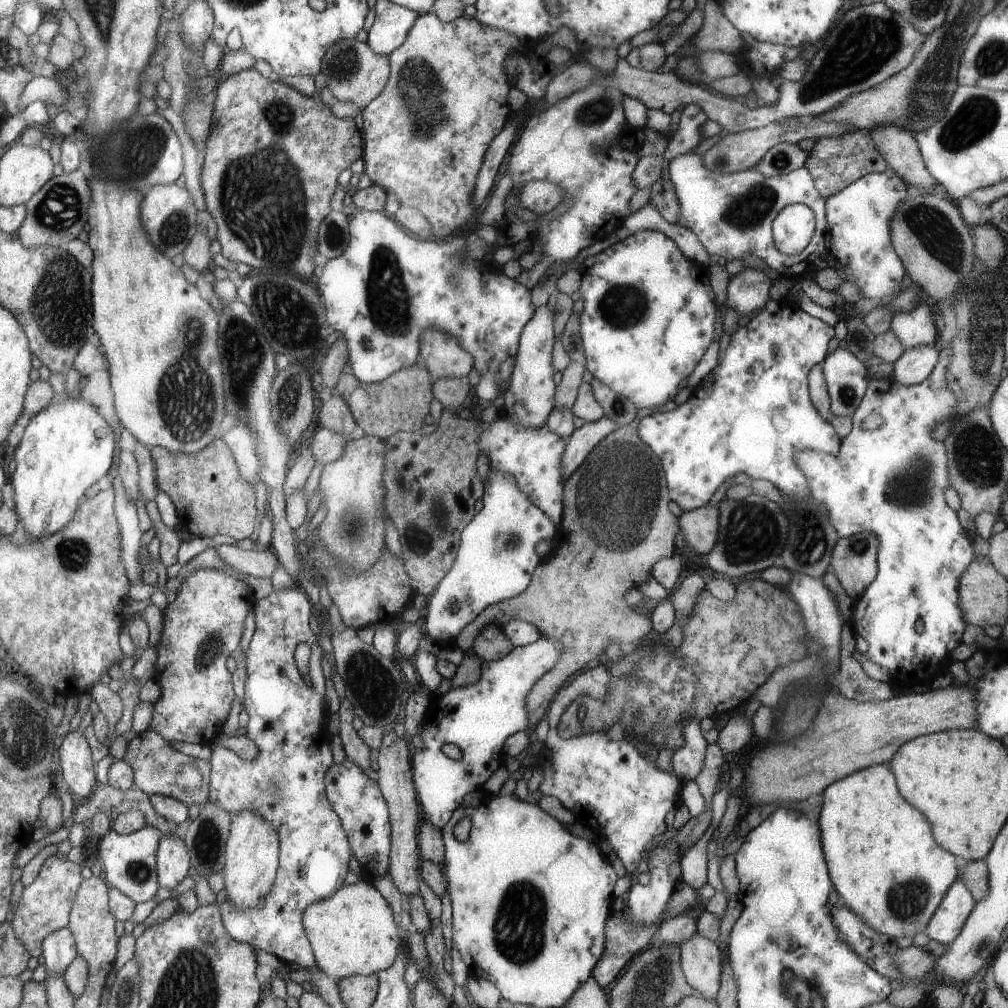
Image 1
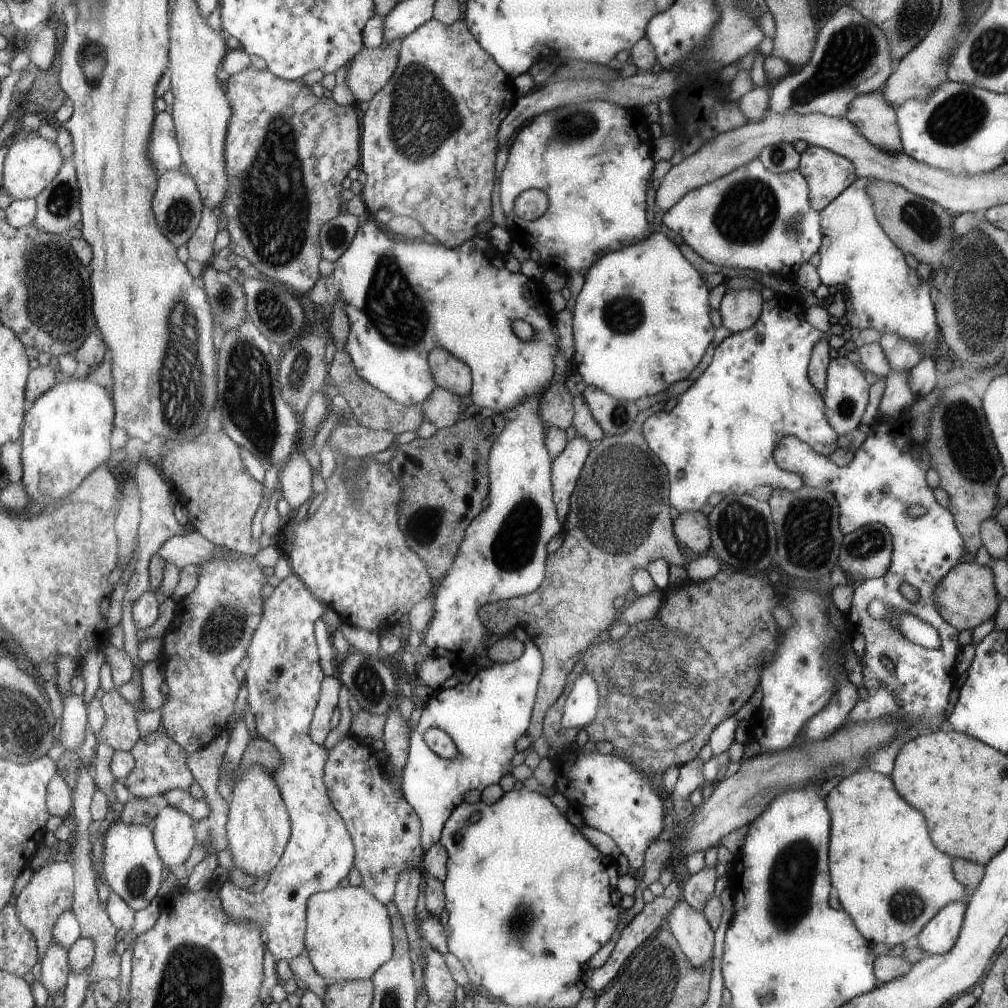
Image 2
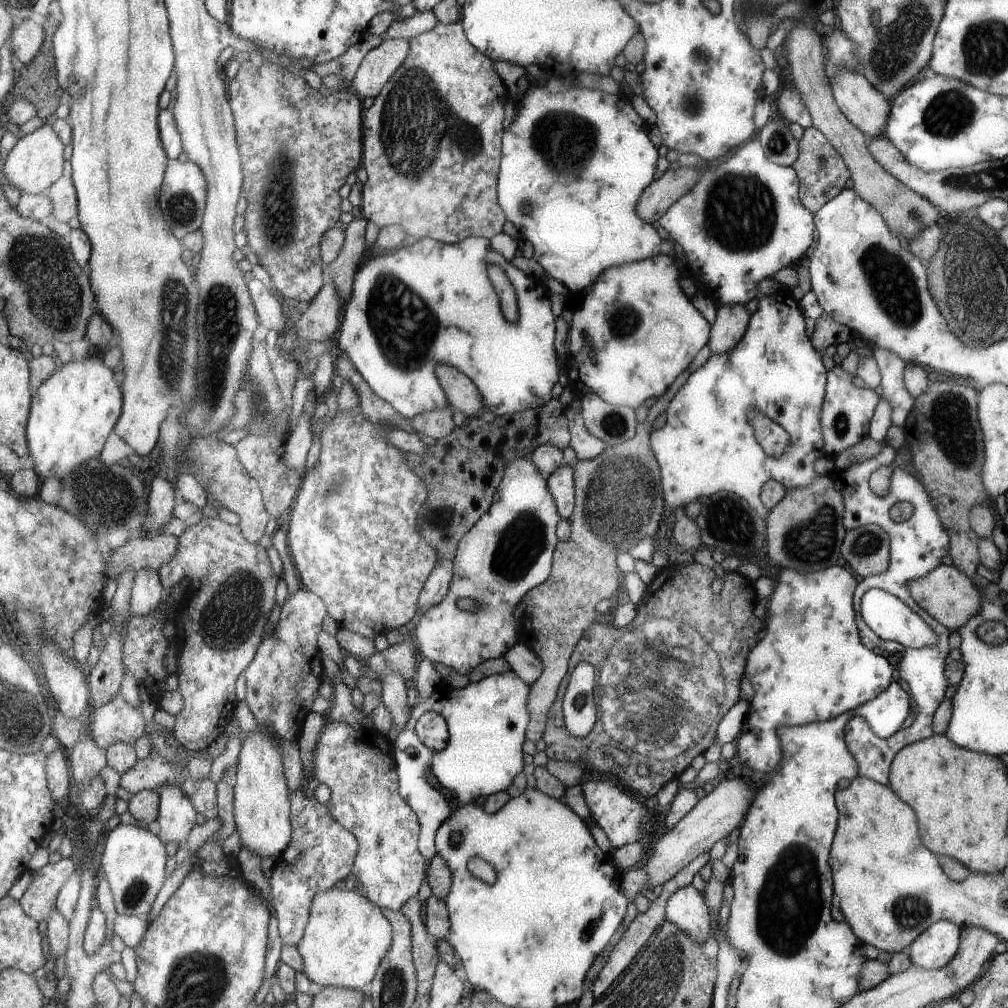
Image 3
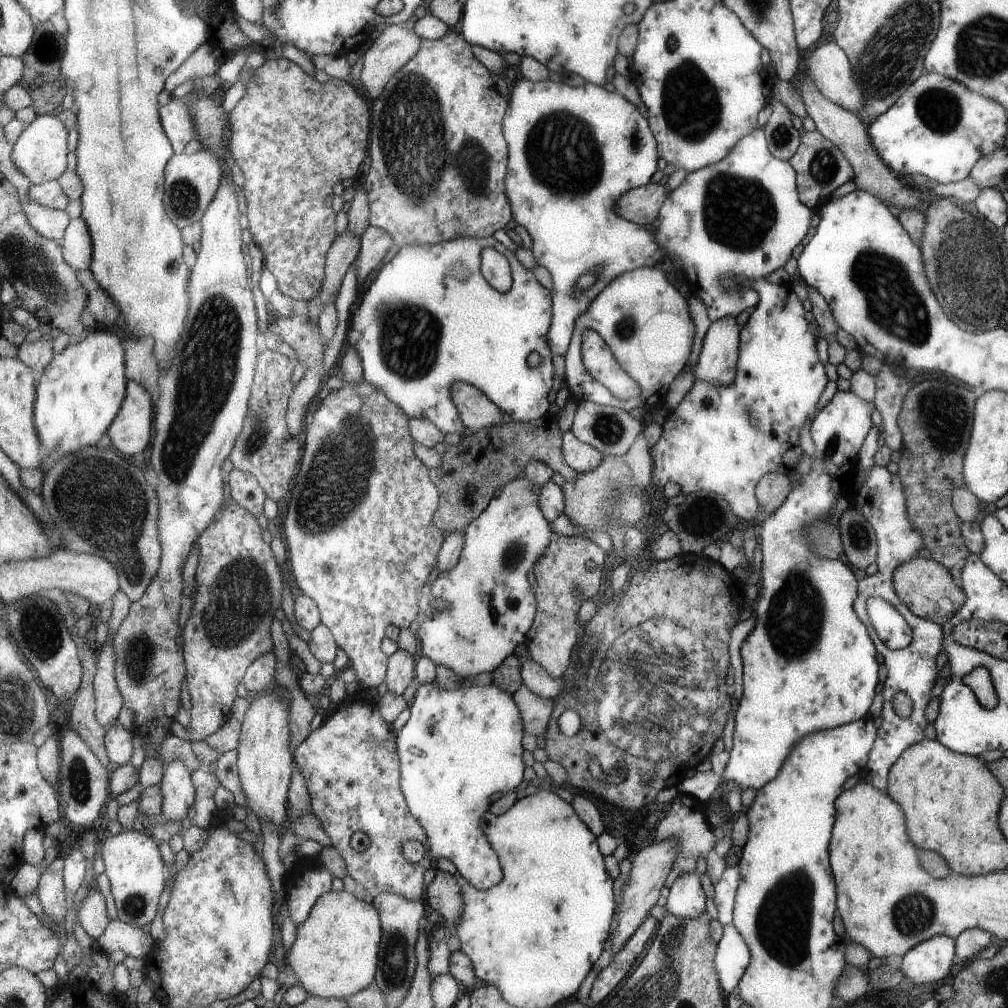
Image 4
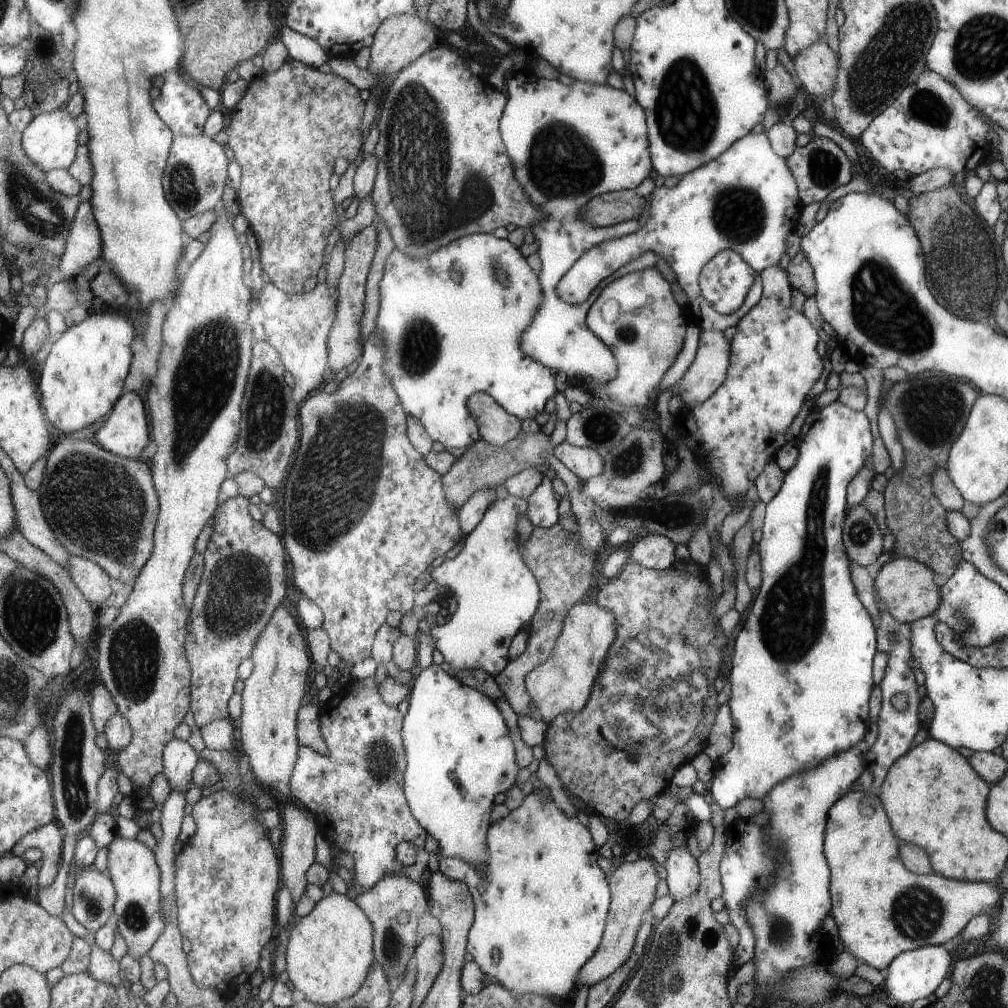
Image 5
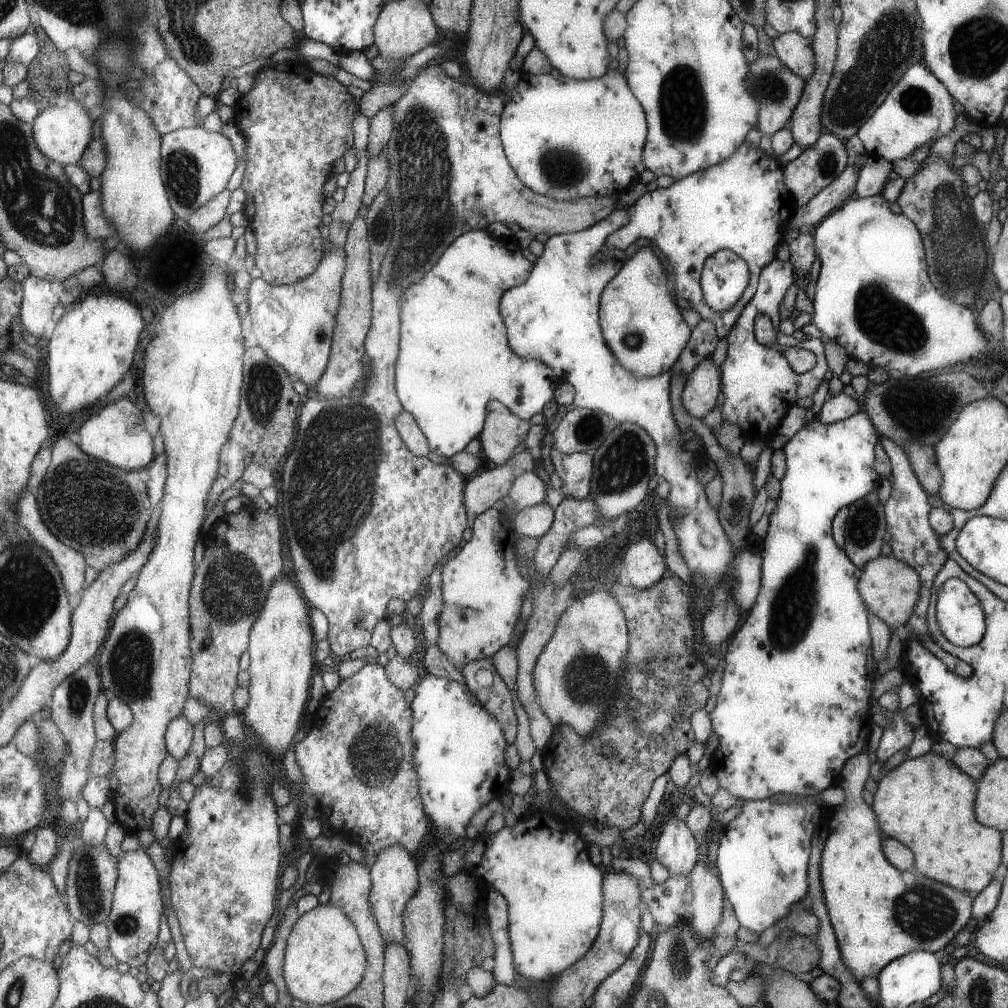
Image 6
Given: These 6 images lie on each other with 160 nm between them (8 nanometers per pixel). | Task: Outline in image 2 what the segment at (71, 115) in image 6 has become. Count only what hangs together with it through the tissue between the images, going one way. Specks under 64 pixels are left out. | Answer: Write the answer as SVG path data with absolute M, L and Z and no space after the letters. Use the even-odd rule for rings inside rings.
M39 135L10 143L4 162L4 186L9 190L13 201L37 199L43 190L55 180L66 159L55 141L45 140Z

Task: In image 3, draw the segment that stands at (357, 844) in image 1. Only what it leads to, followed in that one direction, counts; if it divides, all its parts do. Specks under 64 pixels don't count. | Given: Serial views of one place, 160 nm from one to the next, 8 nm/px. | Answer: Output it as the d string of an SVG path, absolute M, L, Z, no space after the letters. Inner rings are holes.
M328 721L322 728L313 750L313 776L315 783L323 782L330 790L326 803L331 818L353 832L358 839L358 852L351 874L365 889L367 898L380 909L398 911L411 897L425 878L425 859L417 851L417 816L398 793L398 771L392 754L393 746L386 738L374 732L357 730L348 724Z

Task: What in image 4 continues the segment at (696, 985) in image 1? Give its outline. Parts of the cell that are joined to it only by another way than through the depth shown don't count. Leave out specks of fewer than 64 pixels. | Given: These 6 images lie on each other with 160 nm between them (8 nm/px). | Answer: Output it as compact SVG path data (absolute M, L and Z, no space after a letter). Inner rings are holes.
M685 873L668 887L665 910L669 915L684 919L698 919L705 915L705 894L698 874Z

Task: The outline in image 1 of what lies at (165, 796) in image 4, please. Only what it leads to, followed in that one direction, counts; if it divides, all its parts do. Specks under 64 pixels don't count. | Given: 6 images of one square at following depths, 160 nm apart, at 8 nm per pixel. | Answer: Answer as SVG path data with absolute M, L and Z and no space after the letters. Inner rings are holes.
M174 832L163 834L157 850L159 886L175 891L177 883L187 876L189 859L184 842Z

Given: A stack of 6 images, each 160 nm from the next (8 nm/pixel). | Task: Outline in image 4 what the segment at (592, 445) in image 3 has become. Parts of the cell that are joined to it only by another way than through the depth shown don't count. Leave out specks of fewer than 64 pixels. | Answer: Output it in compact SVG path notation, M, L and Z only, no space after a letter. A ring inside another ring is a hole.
M571 429L562 433L561 449L567 466L576 470L578 474L595 469L603 458L600 451L579 440Z

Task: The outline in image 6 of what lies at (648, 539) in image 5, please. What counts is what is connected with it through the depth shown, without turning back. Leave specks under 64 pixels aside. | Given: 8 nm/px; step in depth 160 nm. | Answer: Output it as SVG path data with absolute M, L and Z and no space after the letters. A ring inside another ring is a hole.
M651 540L633 542L625 551L620 568L632 587L642 589L654 585L666 572L664 556Z

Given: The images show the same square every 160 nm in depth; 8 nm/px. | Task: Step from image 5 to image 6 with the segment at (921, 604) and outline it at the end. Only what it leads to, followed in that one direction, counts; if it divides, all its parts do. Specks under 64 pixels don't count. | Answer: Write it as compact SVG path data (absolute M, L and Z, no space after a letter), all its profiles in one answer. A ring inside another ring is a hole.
M880 554L862 566L857 587L860 597L863 597L863 602L866 602L871 614L885 621L892 631L898 632L906 626L912 611L915 610L916 603L919 601L921 582L914 567L891 555Z

